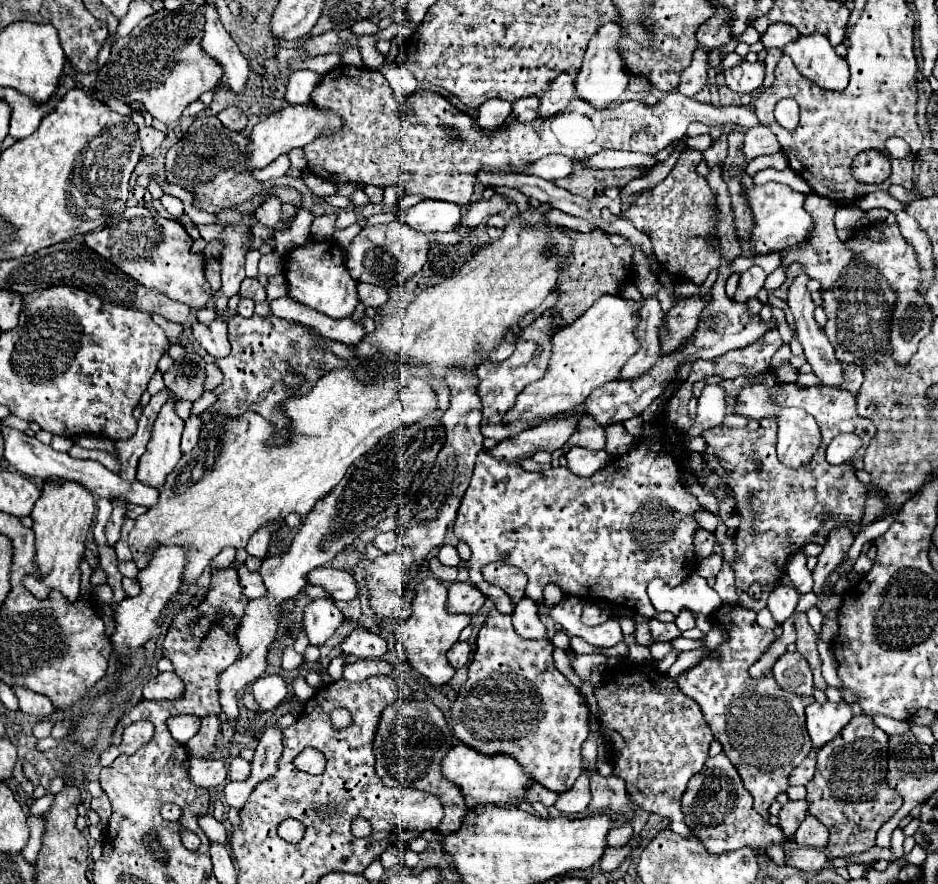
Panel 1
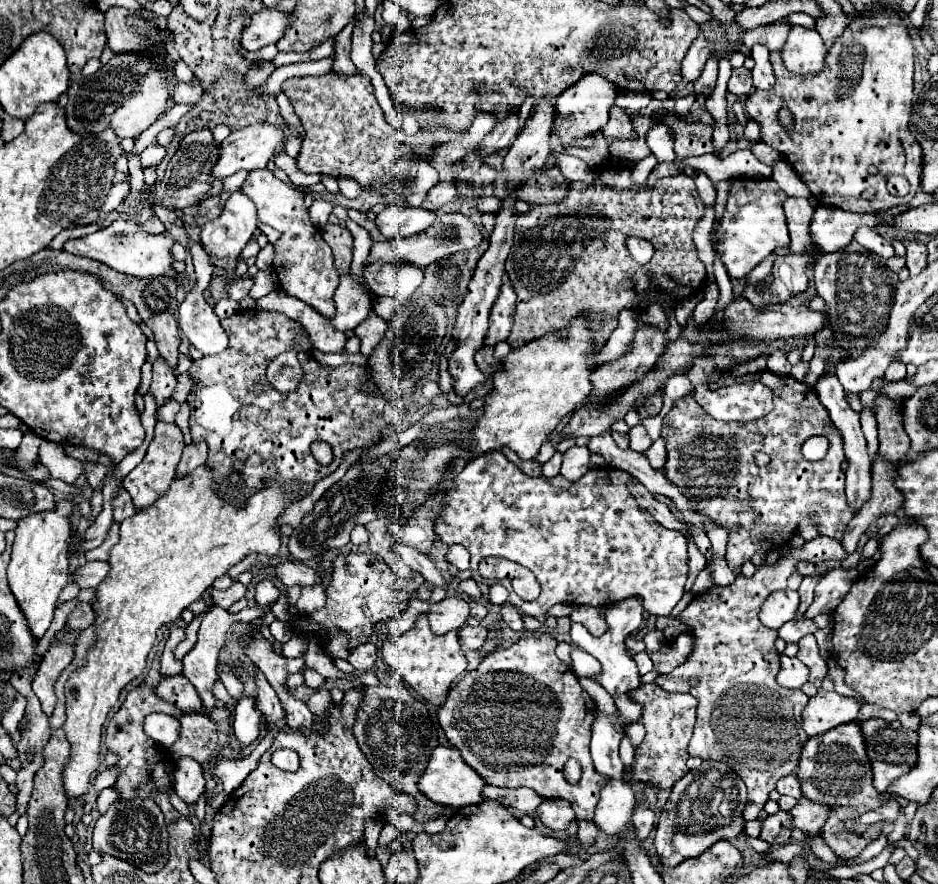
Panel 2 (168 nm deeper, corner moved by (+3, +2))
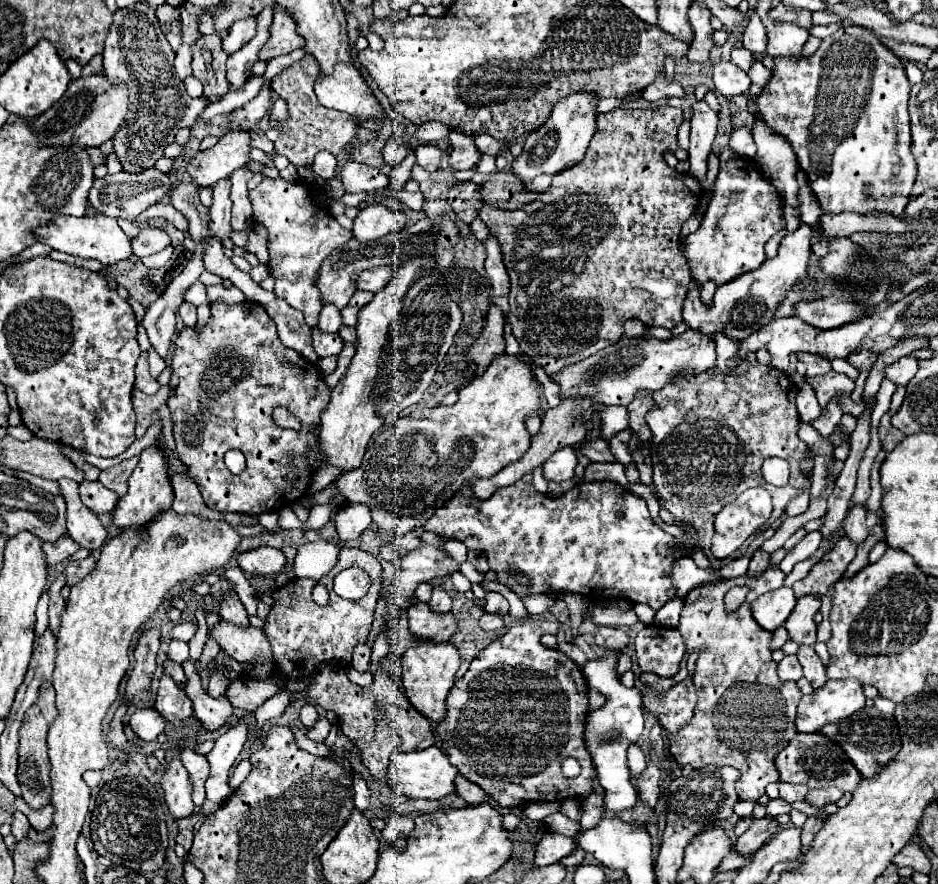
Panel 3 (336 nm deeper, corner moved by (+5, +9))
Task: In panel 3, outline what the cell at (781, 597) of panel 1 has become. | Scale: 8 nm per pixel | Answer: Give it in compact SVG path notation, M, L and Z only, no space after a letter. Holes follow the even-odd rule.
M781 586L779 590L773 590L773 592L767 592L765 596L759 596L751 604L751 612L753 612L753 618L765 630L773 632L777 626L781 626L787 620L787 616L795 608L795 602L797 602L797 598L793 596L793 590L787 586Z

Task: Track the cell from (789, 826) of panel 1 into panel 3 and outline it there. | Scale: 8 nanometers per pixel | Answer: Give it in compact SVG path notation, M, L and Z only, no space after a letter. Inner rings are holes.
M765 816L761 820L753 820L753 824L749 826L749 830L745 834L741 834L735 842L735 850L741 854L753 854L757 852L771 836L775 836L781 830L779 822L771 816Z

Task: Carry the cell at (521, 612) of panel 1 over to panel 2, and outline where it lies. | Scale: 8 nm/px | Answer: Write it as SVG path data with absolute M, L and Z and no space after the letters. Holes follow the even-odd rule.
M505 605L501 607L501 619L513 629L513 631L521 631L523 629L523 621L521 621L521 613L511 607L511 605Z

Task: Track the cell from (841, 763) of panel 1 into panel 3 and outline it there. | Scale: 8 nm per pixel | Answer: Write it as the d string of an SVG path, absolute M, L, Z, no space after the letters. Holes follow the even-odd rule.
M799 732L787 748L783 748L775 760L779 776L783 782L793 782L793 784L805 784L809 788L827 788L827 786L835 786L843 792L853 792L859 782L861 782L861 774L857 772L857 768L853 766L853 762L845 756L843 748L833 744L833 740L825 738L825 734L821 732Z

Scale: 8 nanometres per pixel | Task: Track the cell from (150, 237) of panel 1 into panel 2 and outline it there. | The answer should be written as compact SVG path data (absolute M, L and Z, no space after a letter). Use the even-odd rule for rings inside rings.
M117 219L113 221L109 227L99 229L91 235L79 237L79 239L69 239L65 241L63 249L67 253L79 255L79 257L89 257L95 261L101 261L105 265L109 265L111 269L125 273L125 275L133 275L133 277L173 277L173 279L183 279L183 275L175 275L171 269L173 257L171 257L171 245L173 239L169 237L169 233L161 233L161 235L147 235L139 229L139 225L135 221L127 221L127 219Z

